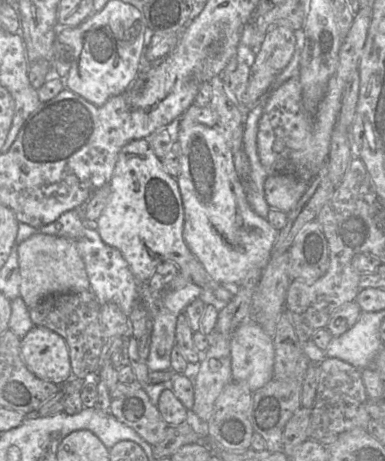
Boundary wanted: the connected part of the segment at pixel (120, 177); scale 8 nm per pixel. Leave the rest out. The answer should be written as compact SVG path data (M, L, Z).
M149 138L132 140L122 147L109 185L111 193L97 219L97 231L104 243L122 254L139 283L147 284L160 263L174 261L188 281L212 287L208 273L183 237L184 208L177 179L165 171Z

